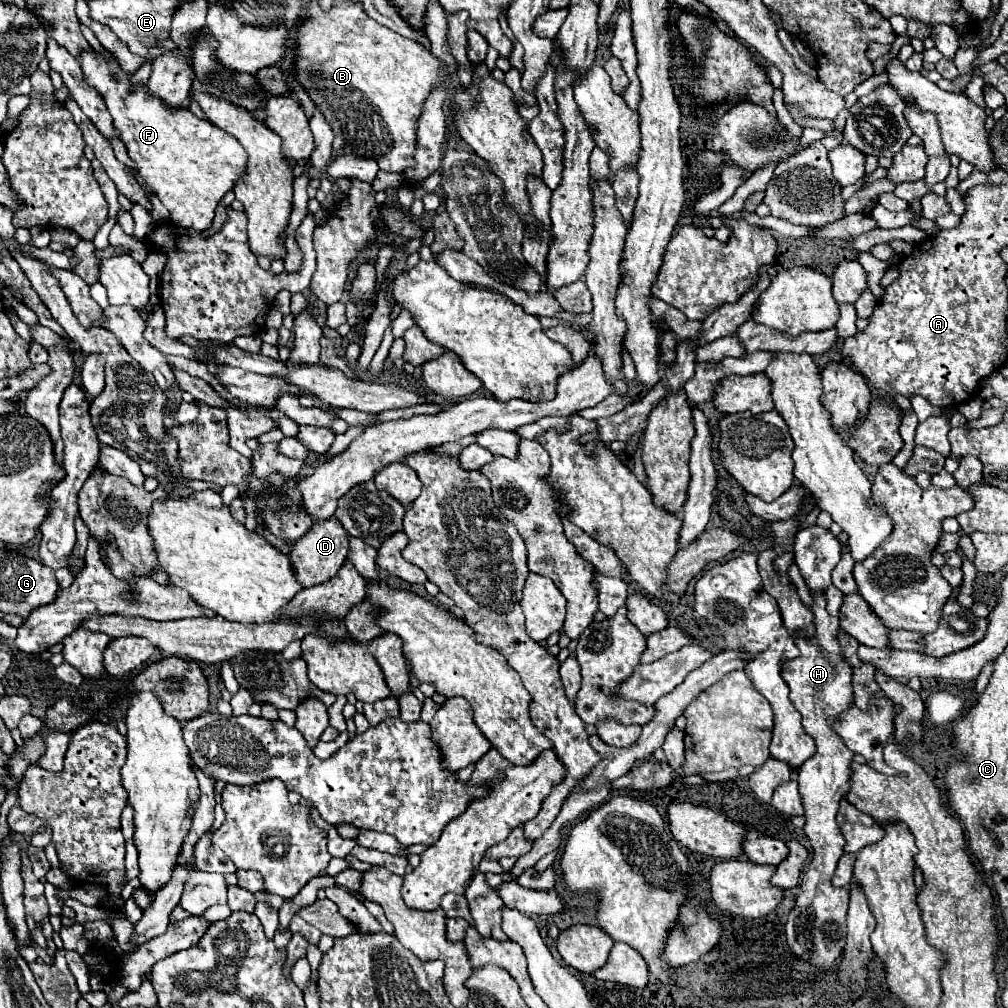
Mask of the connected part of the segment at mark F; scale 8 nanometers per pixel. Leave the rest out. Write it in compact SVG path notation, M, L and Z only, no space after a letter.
M82 53L80 63L86 81L106 99L114 127L120 131L128 155L138 163L140 175L156 189L170 211L170 221L184 229L210 229L218 201L234 189L246 171L248 153L244 147L220 127L194 117L188 109L166 107L158 97L150 97L146 87L134 87L130 93L132 75L124 73L116 59L104 61L100 53Z

